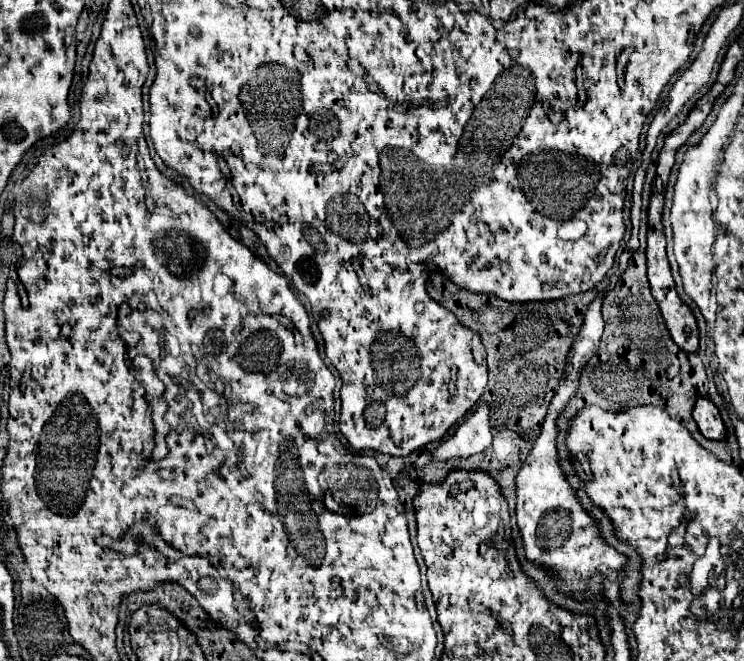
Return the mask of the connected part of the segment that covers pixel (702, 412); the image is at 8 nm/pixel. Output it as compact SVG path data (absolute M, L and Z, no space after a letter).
M710 399L696 401L694 419L696 419L698 429L702 431L702 435L706 439L714 439L714 441L726 439L726 427L722 423L722 417L720 417L716 405Z

